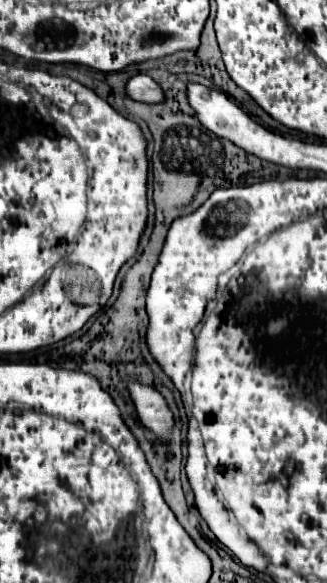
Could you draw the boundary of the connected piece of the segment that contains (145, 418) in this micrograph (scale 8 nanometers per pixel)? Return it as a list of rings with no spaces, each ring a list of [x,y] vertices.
[[[129,381],[129,393],[135,401],[141,423],[159,437],[165,437],[173,427],[173,415],[161,393],[151,385],[141,385],[137,381]]]

